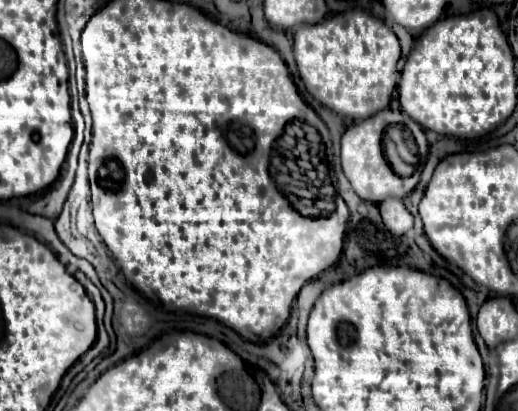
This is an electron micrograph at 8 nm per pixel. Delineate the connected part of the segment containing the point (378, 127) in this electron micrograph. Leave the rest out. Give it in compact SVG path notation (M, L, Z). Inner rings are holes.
M386 108L360 123L354 123L352 127L346 129L346 133L342 135L342 153L340 153L340 159L342 159L342 171L344 175L348 177L348 181L352 183L352 189L354 193L364 199L364 201L370 201L370 203L380 203L388 197L406 197L418 183L418 177L396 177L396 173L392 173L392 169L388 169L388 163L384 161L384 153L382 146L382 136L385 128L390 124L403 123L415 140L418 149L419 165L423 165L426 162L426 158L429 152L429 143L426 137L425 130L411 120L407 122L407 115L401 110L392 110ZM420 128L420 129L419 129ZM420 135L420 137L418 137ZM418 137L418 141L416 141Z

